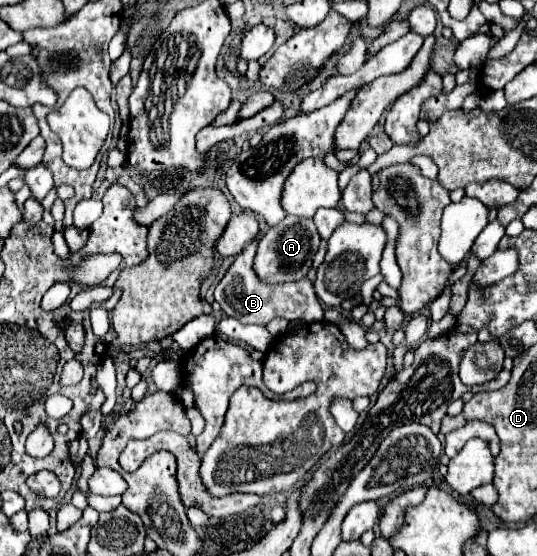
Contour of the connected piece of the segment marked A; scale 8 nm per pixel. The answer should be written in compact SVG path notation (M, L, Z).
M286 216L278 226L270 228L264 234L264 238L258 242L252 270L264 284L298 282L312 268L312 258L318 250L318 244L320 244L320 236L312 220L298 218L298 216Z

